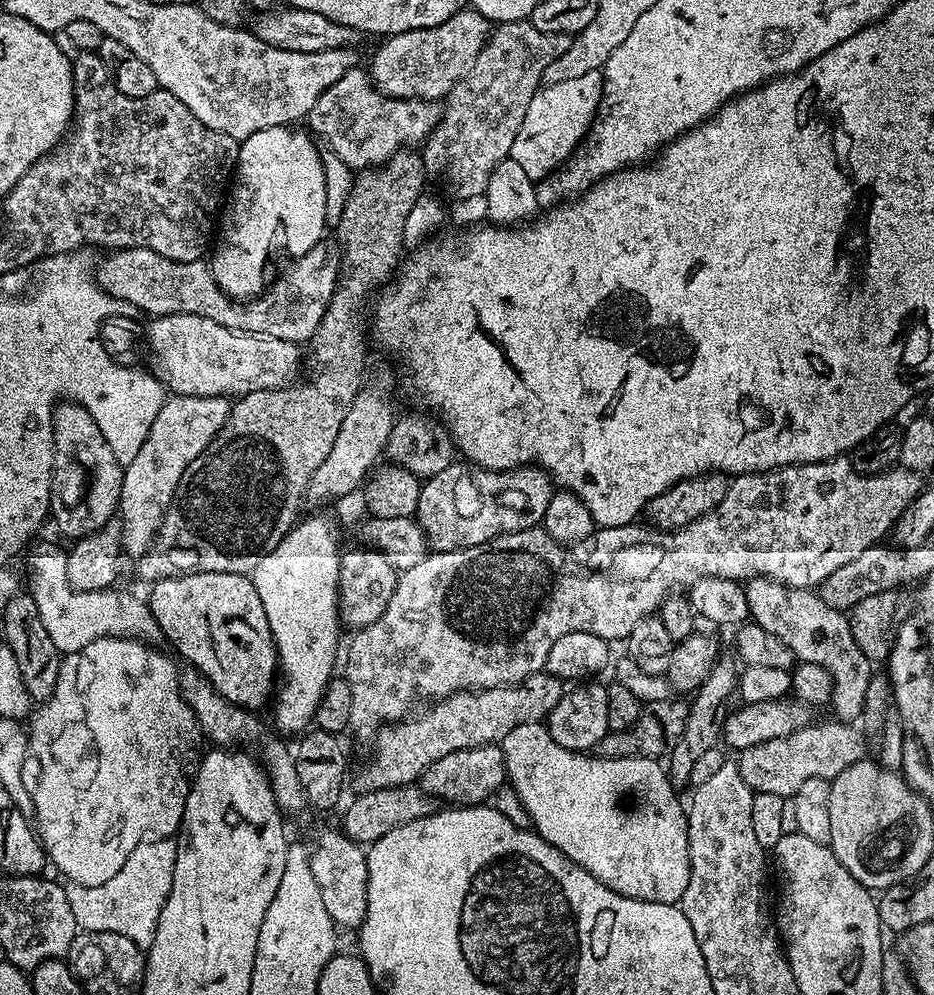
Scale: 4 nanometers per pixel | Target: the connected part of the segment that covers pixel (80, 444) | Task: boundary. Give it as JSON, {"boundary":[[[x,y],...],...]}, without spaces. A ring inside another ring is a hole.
{"boundary":[[[75,402],[57,403],[56,410],[52,413],[52,445],[54,458],[52,459],[50,516],[53,521],[56,519],[57,530],[62,535],[69,536],[69,541],[75,542],[113,523],[120,507],[124,468],[122,461],[114,458],[114,450],[110,450],[106,438],[102,438],[102,430],[98,430],[96,418]]]}

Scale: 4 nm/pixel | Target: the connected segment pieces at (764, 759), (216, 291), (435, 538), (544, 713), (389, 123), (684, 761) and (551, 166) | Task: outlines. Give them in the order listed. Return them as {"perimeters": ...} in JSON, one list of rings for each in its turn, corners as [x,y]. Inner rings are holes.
{"perimeters":[[[[848,722],[816,724],[799,729],[785,737],[771,738],[766,742],[742,749],[738,752],[738,763],[742,782],[752,788],[753,793],[765,792],[790,798],[810,778],[833,780],[842,770],[854,766],[854,762],[865,759],[864,734],[859,727]]],[[[321,242],[310,246],[310,250],[306,250],[306,254],[295,257],[289,263],[292,265],[273,284],[271,281],[259,296],[247,302],[234,300],[231,296],[226,295],[218,286],[211,267],[204,260],[178,262],[170,258],[162,258],[162,254],[154,254],[154,250],[149,248],[122,248],[109,251],[108,257],[101,264],[99,261],[94,273],[103,292],[119,300],[125,300],[127,304],[132,305],[133,309],[140,311],[141,308],[142,311],[149,312],[147,314],[149,317],[198,314],[202,318],[210,318],[222,326],[233,328],[239,332],[270,334],[270,338],[282,338],[286,342],[303,345],[304,340],[306,342],[312,340],[314,330],[318,330],[322,316],[326,314],[326,306],[330,302],[334,290],[338,287],[342,256],[331,243],[329,244]]],[[[454,462],[421,483],[414,519],[420,523],[431,551],[473,548],[511,532],[543,525],[553,491],[552,478],[539,466],[489,472],[468,462]]],[[[547,671],[535,672],[521,684],[486,688],[482,692],[456,692],[435,701],[429,707],[432,709],[421,716],[413,715],[411,718],[385,723],[374,737],[368,765],[356,776],[357,789],[360,792],[374,792],[403,784],[416,784],[425,770],[438,762],[438,758],[446,758],[446,754],[483,744],[500,744],[506,734],[514,730],[514,726],[547,721],[550,710],[558,706],[565,691],[560,678]]],[[[357,66],[342,74],[342,78],[314,102],[314,110],[306,117],[307,127],[328,143],[327,151],[340,158],[349,170],[379,168],[395,152],[423,145],[440,121],[442,111],[439,103],[430,100],[383,96],[373,84],[371,75],[362,68]]],[[[727,658],[717,660],[714,670],[710,670],[710,678],[706,678],[706,682],[702,682],[702,686],[691,697],[686,730],[682,730],[682,738],[678,738],[678,746],[674,746],[674,750],[666,757],[666,771],[673,785],[687,785],[690,770],[694,770],[698,758],[702,758],[706,750],[717,747],[721,743],[724,719],[730,713],[728,699],[731,696],[735,697],[738,692],[737,661],[732,660],[727,660]]],[[[589,70],[566,82],[544,84],[536,91],[534,98],[530,98],[530,106],[526,106],[526,118],[522,118],[522,126],[514,138],[510,159],[518,162],[518,166],[522,166],[534,182],[551,176],[584,141],[588,127],[600,110],[603,89],[604,74],[601,70]]]]}

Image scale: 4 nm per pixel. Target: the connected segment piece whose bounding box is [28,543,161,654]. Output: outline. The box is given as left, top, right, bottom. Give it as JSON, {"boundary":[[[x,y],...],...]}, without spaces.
{"boundary":[[[38,544],[31,549],[32,557],[28,560],[32,567],[30,594],[38,606],[42,626],[46,626],[46,634],[50,634],[54,646],[61,654],[77,652],[82,650],[82,646],[90,646],[90,642],[107,636],[129,636],[131,640],[145,642],[161,639],[158,622],[141,597],[139,600],[128,592],[116,592],[115,587],[97,592],[76,591],[70,582],[67,551],[56,544]]]}

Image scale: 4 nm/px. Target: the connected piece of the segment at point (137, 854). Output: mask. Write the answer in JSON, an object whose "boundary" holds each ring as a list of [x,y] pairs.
{"boundary":[[[149,838],[126,858],[126,866],[102,886],[82,886],[71,882],[64,884],[70,910],[76,919],[77,929],[86,932],[113,932],[130,938],[142,950],[154,942],[158,926],[158,914],[166,906],[166,898],[174,882],[174,862],[176,861],[177,841],[172,838]]]}

